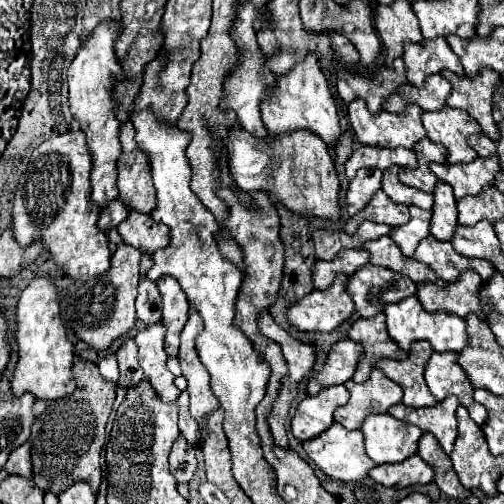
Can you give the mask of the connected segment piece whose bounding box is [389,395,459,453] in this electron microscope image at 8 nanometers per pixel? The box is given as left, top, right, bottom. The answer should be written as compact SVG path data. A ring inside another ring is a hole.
M449 395L443 401L437 401L437 405L421 407L421 409L397 403L389 409L389 413L399 421L417 425L423 431L431 431L441 443L443 451L451 453L451 447L457 437L455 407L459 407L459 399L455 395Z

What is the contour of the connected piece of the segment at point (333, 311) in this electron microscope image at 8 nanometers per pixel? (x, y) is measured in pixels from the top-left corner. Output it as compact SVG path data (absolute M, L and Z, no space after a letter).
M337 275L337 279L331 283L331 287L319 291L319 289L313 289L309 295L305 295L303 299L299 299L297 303L293 303L289 309L287 309L287 321L299 329L299 331L333 331L335 327L339 327L345 319L351 317L351 313L355 311L353 307L353 301L351 297L347 295L345 291L345 281L347 281L347 275Z

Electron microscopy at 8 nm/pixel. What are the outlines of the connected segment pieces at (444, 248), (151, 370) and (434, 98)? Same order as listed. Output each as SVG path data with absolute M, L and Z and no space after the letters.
M433 235L425 237L413 255L417 261L427 263L429 267L435 269L435 273L443 281L455 281L463 271L475 269L483 279L491 277L491 271L495 267L487 259L473 259L473 257L463 257L457 253L451 245L451 241L437 241Z
M155 323L139 331L135 337L135 343L139 347L137 359L147 381L151 383L159 399L169 403L169 401L177 401L181 391L173 385L173 379L175 379L173 373L169 373L169 369L165 367L167 353L163 347L163 335L165 335L165 327L161 323Z
M429 75L423 87L411 87L409 83L401 85L383 101L383 109L391 113L403 111L407 103L415 103L425 111L435 111L445 105L447 95L451 93L451 85L441 75Z

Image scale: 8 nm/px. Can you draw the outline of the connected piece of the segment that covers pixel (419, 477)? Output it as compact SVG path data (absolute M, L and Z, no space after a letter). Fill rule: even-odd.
M411 455L403 463L373 467L369 477L387 487L409 487L429 483L433 479L433 469L419 455Z

